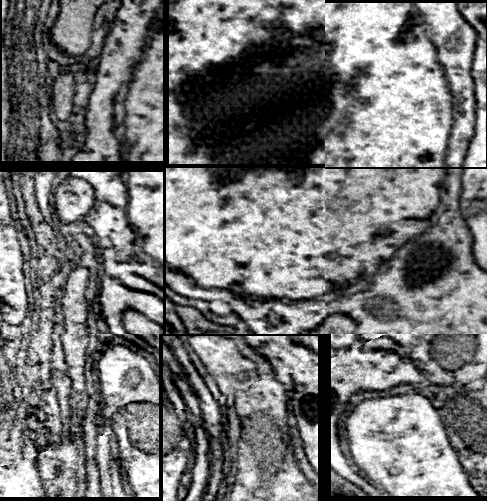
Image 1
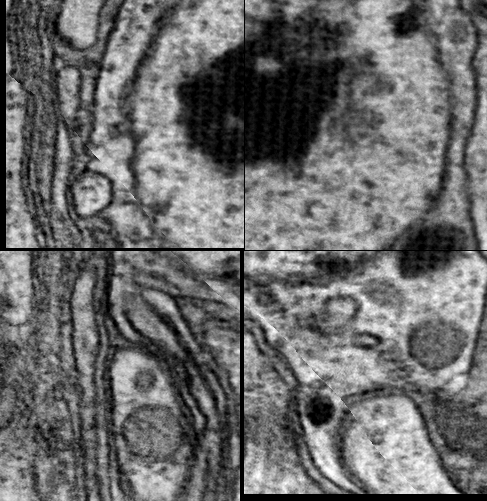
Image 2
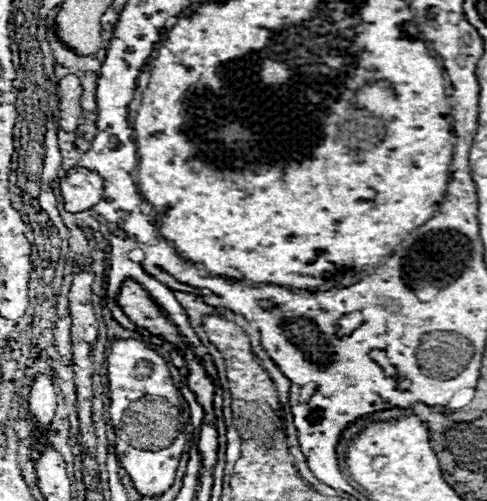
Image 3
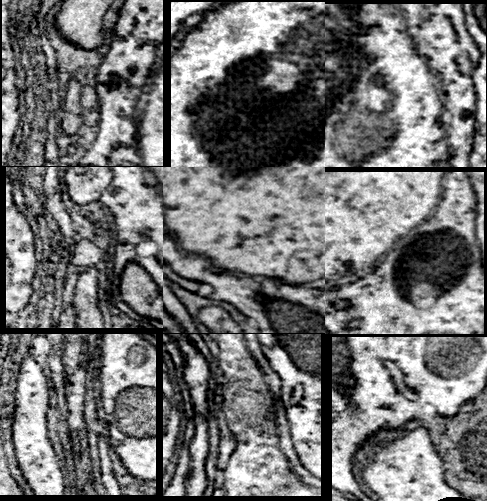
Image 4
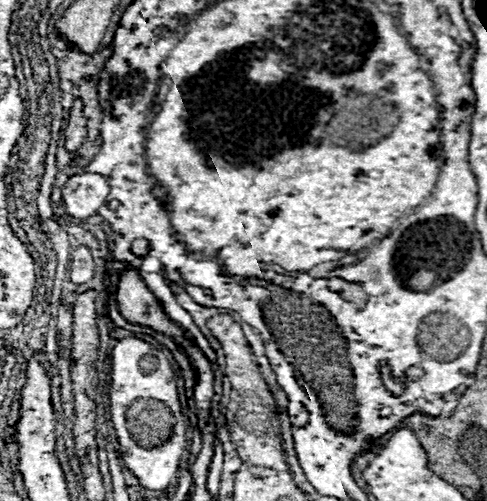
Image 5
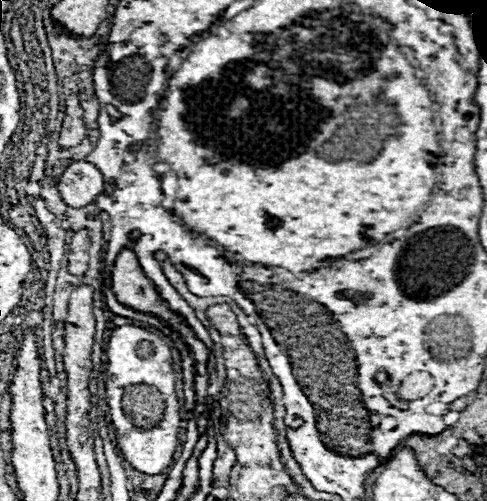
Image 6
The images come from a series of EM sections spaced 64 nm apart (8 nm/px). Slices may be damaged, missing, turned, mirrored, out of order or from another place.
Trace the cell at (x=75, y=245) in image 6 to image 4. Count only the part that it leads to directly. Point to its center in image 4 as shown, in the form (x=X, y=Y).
(x=86, y=253)

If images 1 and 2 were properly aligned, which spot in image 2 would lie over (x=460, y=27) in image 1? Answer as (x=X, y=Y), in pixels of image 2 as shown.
(x=463, y=16)

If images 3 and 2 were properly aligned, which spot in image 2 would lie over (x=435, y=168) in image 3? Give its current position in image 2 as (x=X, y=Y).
(x=430, y=162)

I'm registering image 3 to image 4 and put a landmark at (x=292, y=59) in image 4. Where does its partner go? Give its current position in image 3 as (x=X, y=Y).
(x=284, y=58)

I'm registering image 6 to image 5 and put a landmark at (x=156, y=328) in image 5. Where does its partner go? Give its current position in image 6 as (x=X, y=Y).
(x=152, y=319)

